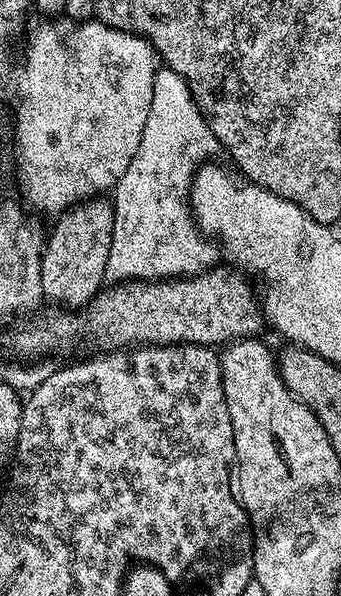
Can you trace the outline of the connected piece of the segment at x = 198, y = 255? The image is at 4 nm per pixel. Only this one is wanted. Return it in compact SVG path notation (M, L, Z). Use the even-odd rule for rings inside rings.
M160 66L153 77L153 105L149 109L149 121L145 121L145 133L141 133L141 145L137 145L137 153L133 161L129 161L129 169L125 169L121 181L113 189L113 245L109 249L109 265L105 265L108 284L201 275L214 264L211 262L215 258L220 258L220 248L196 227L189 206L191 179L204 163L220 151L217 137L213 137L189 93L189 85L180 75L173 73L173 69Z

